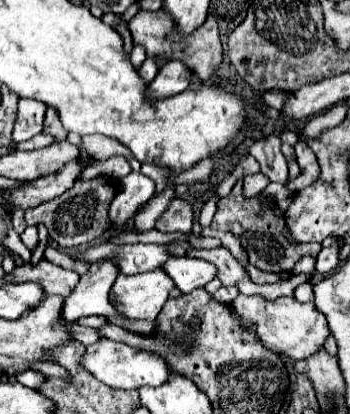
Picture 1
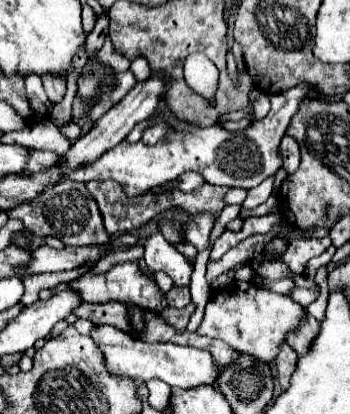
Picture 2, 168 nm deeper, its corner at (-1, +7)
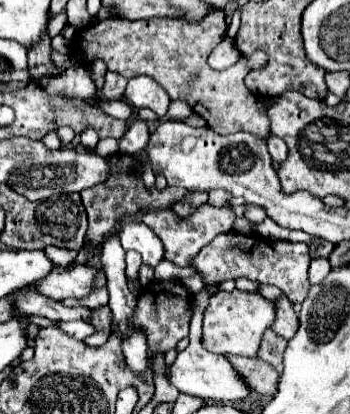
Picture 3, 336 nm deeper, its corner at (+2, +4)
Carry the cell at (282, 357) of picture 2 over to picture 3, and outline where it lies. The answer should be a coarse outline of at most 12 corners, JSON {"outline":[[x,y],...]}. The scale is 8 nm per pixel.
{"outline":[[270,328],[264,332],[258,358],[282,372],[286,340]]}

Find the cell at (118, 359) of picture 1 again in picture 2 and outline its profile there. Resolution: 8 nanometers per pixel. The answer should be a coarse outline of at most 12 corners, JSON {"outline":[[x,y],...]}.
{"outline":[[95,327],[107,371],[171,387],[213,385],[207,351]]}

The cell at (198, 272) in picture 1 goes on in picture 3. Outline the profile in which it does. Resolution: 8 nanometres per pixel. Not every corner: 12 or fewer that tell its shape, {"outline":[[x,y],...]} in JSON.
{"outline":[[138,218],[122,220],[124,250],[156,266],[164,256],[158,236]]}

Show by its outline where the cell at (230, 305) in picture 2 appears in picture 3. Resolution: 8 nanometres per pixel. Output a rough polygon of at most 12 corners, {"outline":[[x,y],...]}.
{"outline":[[216,292],[202,344],[256,356],[274,306],[256,292]]}

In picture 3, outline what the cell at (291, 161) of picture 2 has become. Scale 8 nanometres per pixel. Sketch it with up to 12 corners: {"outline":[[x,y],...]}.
{"outline":[[276,136],[268,138],[268,152],[274,162],[286,158],[286,144]]}

